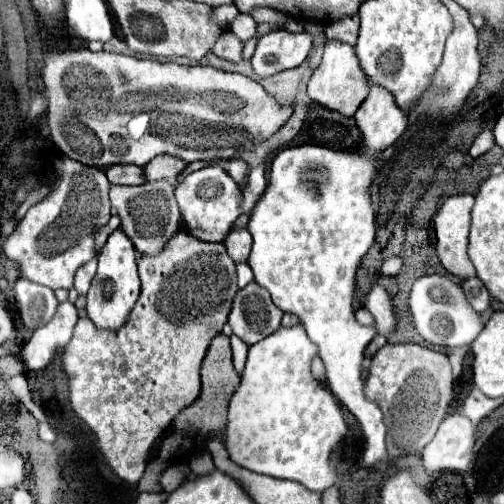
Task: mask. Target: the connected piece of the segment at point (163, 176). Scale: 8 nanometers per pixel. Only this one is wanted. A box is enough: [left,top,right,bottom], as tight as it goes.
[144,156,186,182]

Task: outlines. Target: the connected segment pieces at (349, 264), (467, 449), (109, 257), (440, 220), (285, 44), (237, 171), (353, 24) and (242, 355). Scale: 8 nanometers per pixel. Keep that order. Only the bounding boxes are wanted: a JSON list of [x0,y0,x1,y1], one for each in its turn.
[[246,84,408,464],[422,414,474,472],[86,230,140,332],[434,194,476,280],[250,28,314,78],[210,158,248,188],[324,16,358,44],[230,334,248,374]]

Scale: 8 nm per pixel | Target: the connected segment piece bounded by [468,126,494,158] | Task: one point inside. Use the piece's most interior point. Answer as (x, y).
(485, 141)

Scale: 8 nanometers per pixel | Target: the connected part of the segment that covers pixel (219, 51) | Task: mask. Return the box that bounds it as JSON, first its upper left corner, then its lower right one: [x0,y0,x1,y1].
[212,30,242,62]

